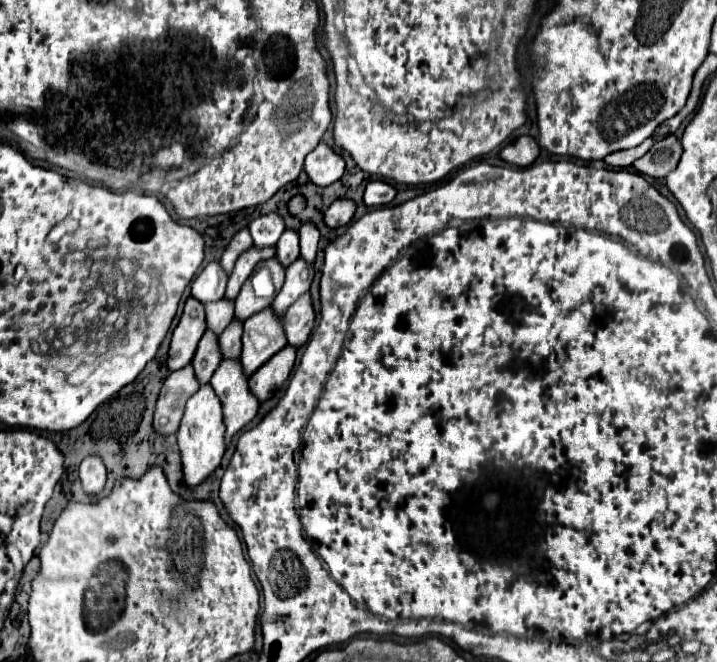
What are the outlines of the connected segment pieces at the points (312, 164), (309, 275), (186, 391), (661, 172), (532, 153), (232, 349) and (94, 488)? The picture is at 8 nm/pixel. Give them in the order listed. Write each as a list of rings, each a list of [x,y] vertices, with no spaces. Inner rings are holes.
[[[319,142],[319,146],[305,158],[305,172],[317,186],[329,186],[337,182],[343,176],[343,170],[345,160],[323,142]]]
[[[301,258],[297,262],[293,262],[289,268],[287,268],[287,276],[285,276],[285,284],[283,288],[279,290],[279,294],[275,296],[273,304],[271,304],[271,310],[275,312],[275,316],[283,316],[287,312],[287,308],[301,296],[309,290],[311,286],[311,280],[313,280],[313,266],[303,262]]]
[[[191,364],[167,376],[167,380],[163,382],[157,408],[155,408],[155,418],[153,418],[153,428],[159,436],[169,436],[177,432],[185,410],[185,402],[197,390],[199,390],[199,382],[193,374]]]
[[[671,134],[663,140],[657,140],[643,158],[633,162],[633,166],[641,174],[647,174],[653,178],[665,178],[679,164],[681,150],[683,150],[681,142]]]
[[[519,136],[515,142],[507,144],[501,154],[499,154],[505,162],[515,164],[515,166],[529,166],[535,162],[535,158],[539,156],[539,144],[531,138],[531,136]]]
[[[233,320],[227,330],[219,336],[219,350],[223,360],[239,360],[241,354],[241,334],[243,334],[243,324]]]
[[[87,456],[81,462],[81,466],[79,466],[79,480],[81,480],[83,490],[89,496],[97,496],[97,494],[103,492],[107,474],[105,474],[105,466],[99,460],[99,456]]]

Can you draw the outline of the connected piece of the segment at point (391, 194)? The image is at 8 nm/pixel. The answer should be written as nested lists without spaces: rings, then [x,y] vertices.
[[[381,180],[369,182],[365,192],[363,192],[363,202],[367,208],[387,206],[393,198],[395,198],[395,188],[389,186],[387,182],[381,182]]]

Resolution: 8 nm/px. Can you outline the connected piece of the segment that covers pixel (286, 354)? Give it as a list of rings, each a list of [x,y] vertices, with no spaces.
[[[285,346],[281,352],[277,352],[271,362],[265,362],[251,378],[249,378],[249,390],[255,394],[259,404],[273,398],[273,394],[285,384],[289,378],[293,364],[295,364],[295,352],[297,348]]]

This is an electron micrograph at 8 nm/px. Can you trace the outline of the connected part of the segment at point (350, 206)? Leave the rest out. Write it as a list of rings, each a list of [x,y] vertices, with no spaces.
[[[335,200],[323,214],[323,222],[329,226],[329,228],[339,228],[339,226],[345,226],[351,222],[355,214],[355,202],[351,200]]]

